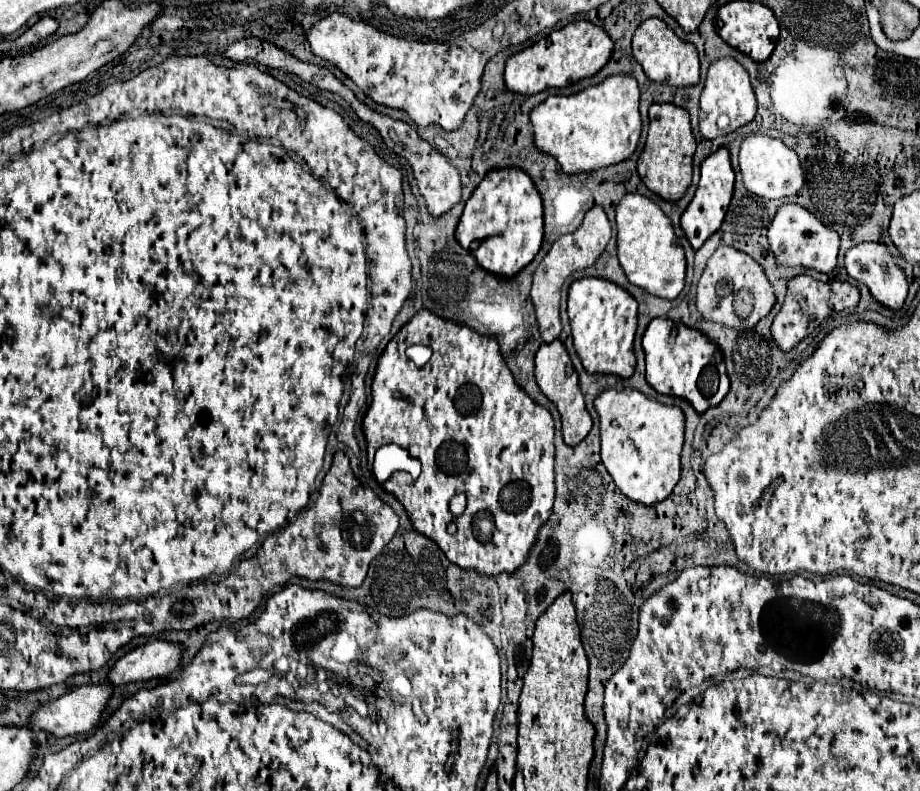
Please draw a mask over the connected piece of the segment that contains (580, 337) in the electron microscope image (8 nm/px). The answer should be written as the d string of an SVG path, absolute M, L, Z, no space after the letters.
M578 279L568 293L568 317L572 325L572 339L578 357L588 373L606 373L630 377L636 367L634 335L638 303L620 285L604 279Z

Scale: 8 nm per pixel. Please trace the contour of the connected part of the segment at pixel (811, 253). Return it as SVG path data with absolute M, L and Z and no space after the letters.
M786 203L778 209L772 225L768 227L768 241L774 255L780 259L782 265L790 267L806 267L820 273L830 273L836 267L838 249L840 249L840 235L818 221L808 209L796 203Z

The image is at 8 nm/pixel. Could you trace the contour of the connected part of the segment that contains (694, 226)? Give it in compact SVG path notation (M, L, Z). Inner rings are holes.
M720 147L716 153L712 153L710 157L704 159L702 163L702 177L696 189L696 195L692 199L692 203L688 205L688 209L682 215L682 229L690 241L690 245L694 249L700 249L702 243L720 229L728 205L732 201L732 193L734 193L734 169L730 165L730 151L728 147Z

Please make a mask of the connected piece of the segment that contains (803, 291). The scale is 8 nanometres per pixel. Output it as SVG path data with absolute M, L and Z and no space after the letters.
M798 275L798 277L788 281L788 291L786 291L784 305L782 305L780 313L774 317L774 323L772 323L772 337L784 351L790 351L816 325L820 325L830 313L842 311L846 307L854 307L858 303L858 299L860 299L858 287L852 285L852 283L842 283L842 281L820 283L820 281L816 281L808 275Z

